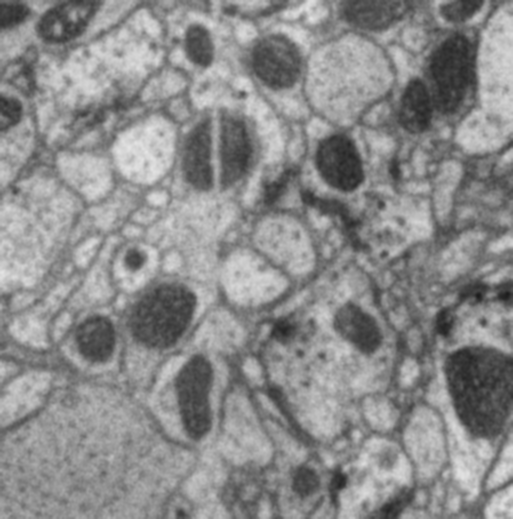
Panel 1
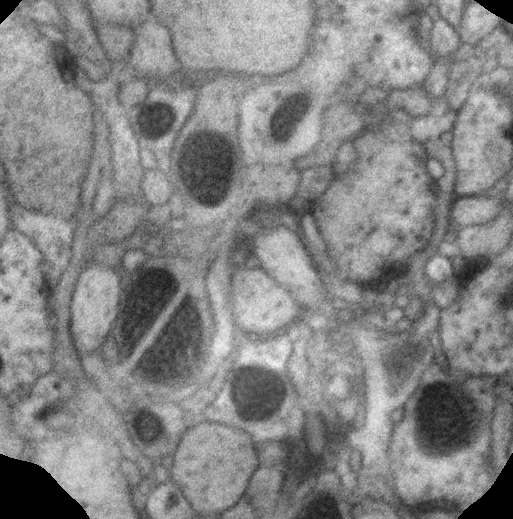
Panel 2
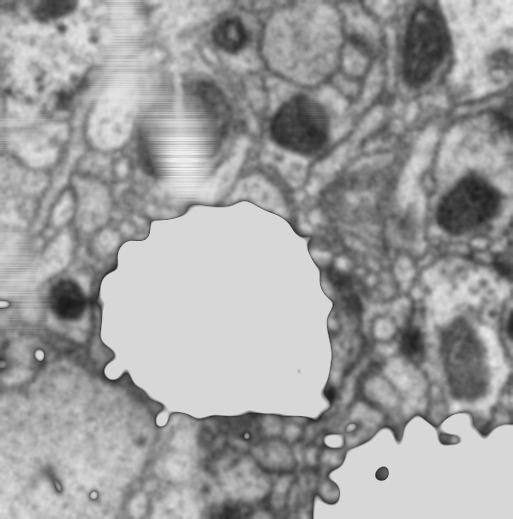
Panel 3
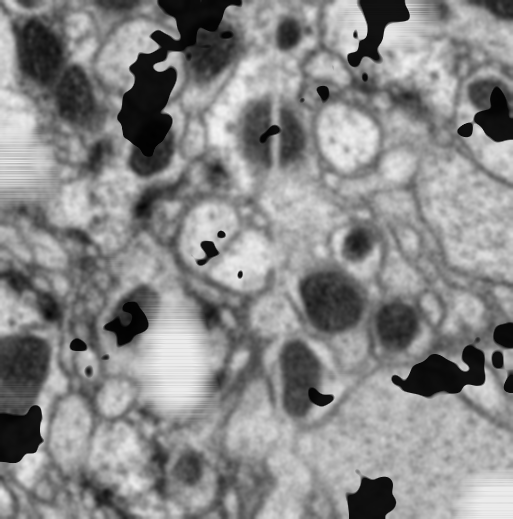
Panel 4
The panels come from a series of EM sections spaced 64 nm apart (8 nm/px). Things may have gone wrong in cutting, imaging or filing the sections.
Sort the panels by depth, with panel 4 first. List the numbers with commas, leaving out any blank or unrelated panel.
4, 1, 3, 2

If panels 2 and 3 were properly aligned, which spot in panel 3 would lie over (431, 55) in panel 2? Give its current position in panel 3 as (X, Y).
(262, 502)

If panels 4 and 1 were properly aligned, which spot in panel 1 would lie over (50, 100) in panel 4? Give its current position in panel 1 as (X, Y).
(440, 114)

